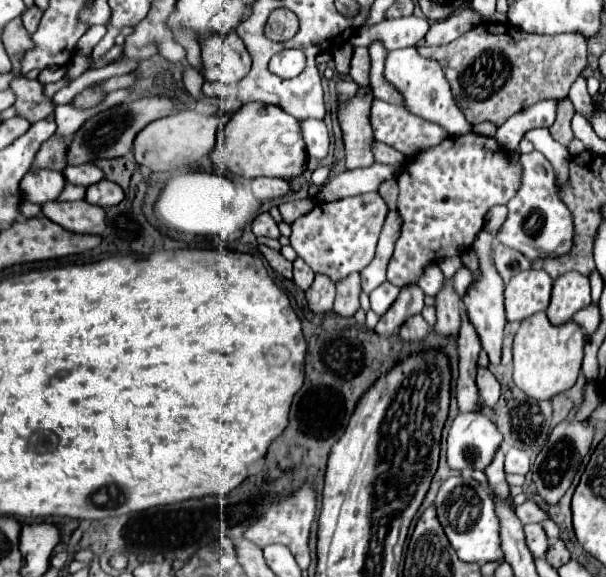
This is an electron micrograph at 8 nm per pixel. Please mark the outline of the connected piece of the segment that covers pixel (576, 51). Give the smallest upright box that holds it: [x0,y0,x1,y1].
[419,22,587,126]

